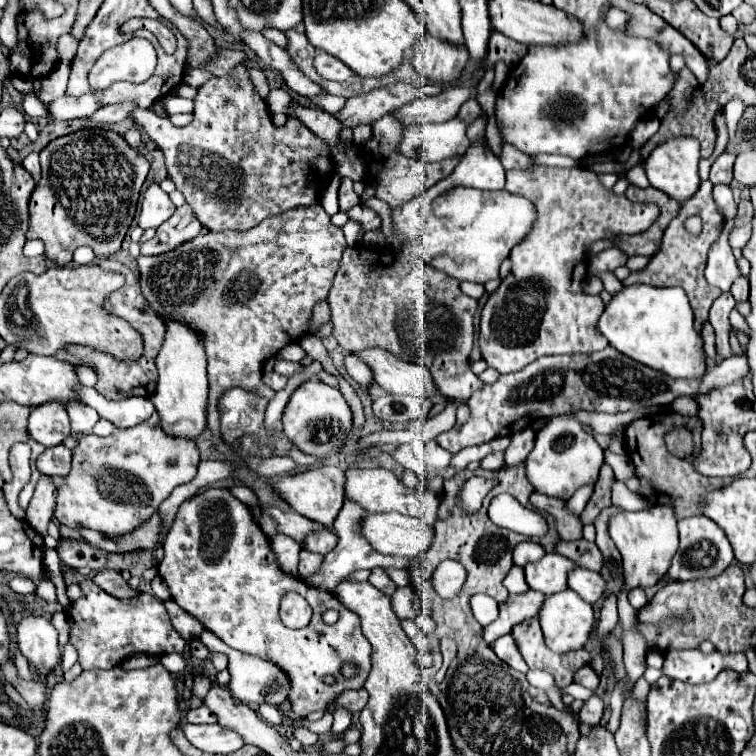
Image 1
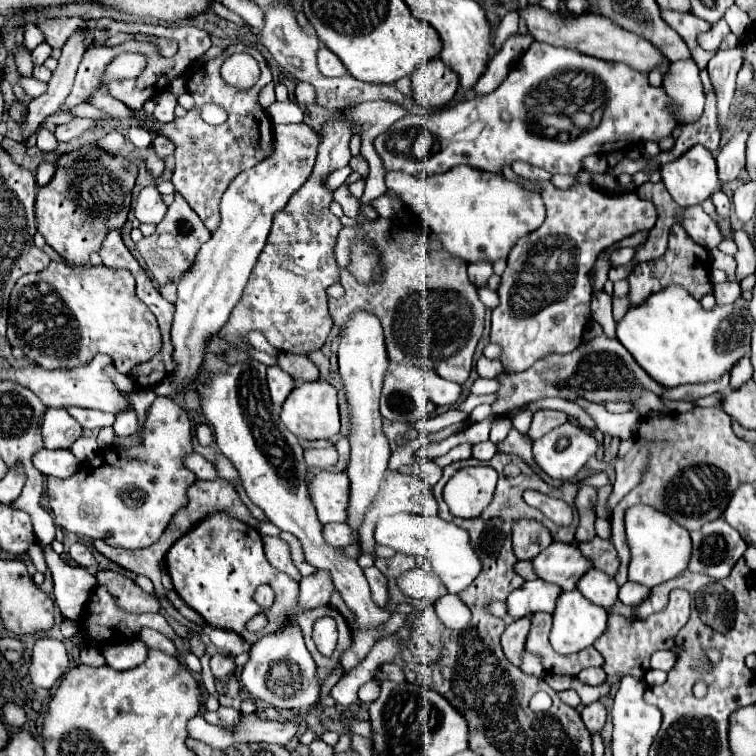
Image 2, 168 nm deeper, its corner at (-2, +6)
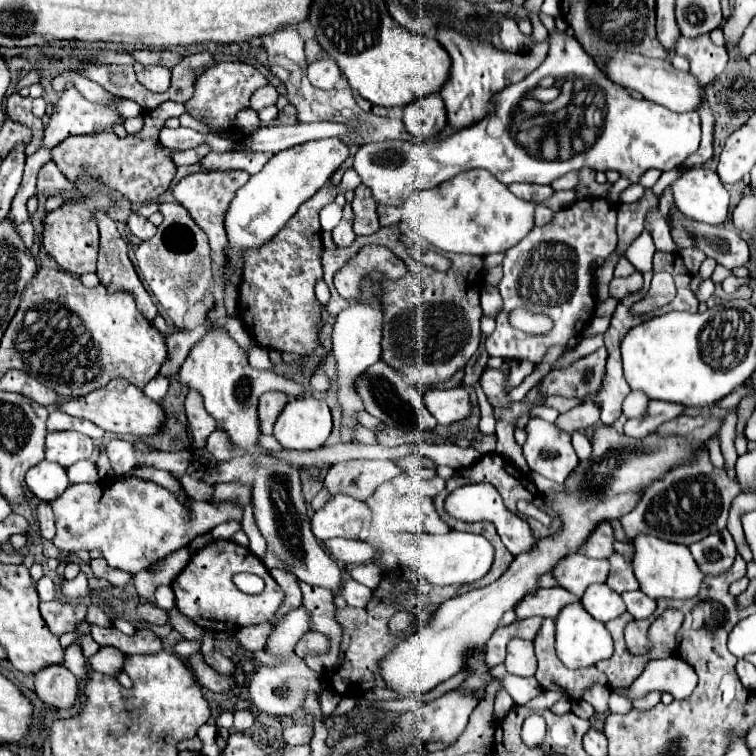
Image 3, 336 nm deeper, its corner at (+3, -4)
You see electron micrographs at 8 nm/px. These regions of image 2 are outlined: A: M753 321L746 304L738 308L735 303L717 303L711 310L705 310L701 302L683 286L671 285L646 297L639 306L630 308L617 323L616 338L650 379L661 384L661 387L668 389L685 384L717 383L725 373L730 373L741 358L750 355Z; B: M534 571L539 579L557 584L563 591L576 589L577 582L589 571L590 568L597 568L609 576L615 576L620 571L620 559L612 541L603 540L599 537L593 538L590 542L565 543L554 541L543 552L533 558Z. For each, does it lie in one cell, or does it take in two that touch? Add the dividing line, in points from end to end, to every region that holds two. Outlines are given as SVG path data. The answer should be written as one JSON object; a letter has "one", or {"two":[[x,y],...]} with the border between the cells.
{"A":"one","B":{"two":[[577,543],[578,549],[591,561],[594,567]]}}

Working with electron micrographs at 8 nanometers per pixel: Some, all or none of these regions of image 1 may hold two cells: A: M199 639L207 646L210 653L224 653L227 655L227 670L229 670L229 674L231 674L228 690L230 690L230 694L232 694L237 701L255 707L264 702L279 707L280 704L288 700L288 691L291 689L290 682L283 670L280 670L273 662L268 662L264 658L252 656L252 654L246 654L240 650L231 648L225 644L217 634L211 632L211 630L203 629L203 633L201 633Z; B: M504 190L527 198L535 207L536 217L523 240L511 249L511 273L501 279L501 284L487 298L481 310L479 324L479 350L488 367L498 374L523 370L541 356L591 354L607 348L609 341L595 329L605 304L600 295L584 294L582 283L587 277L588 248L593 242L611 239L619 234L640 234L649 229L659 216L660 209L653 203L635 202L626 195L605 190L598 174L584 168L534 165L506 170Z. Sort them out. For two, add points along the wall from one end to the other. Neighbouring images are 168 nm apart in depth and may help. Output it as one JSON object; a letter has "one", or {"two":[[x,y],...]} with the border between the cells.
{"A":"one","B":"one"}

